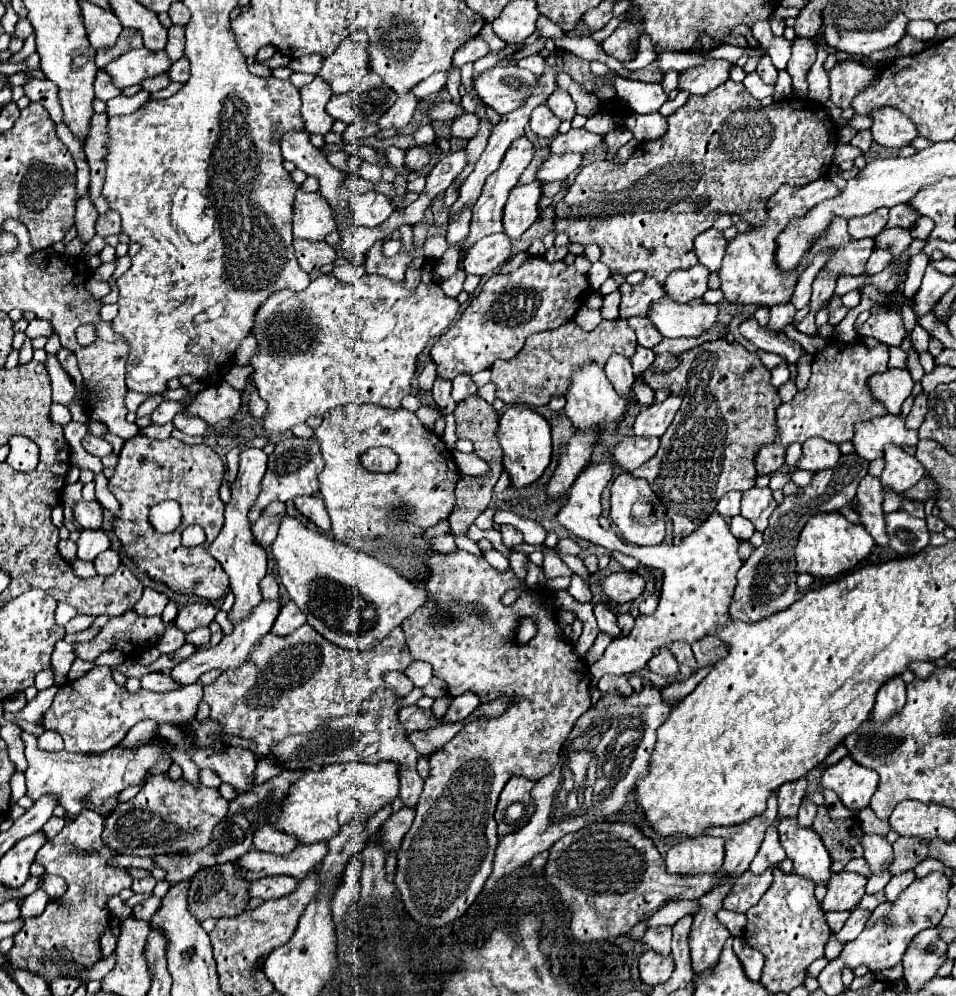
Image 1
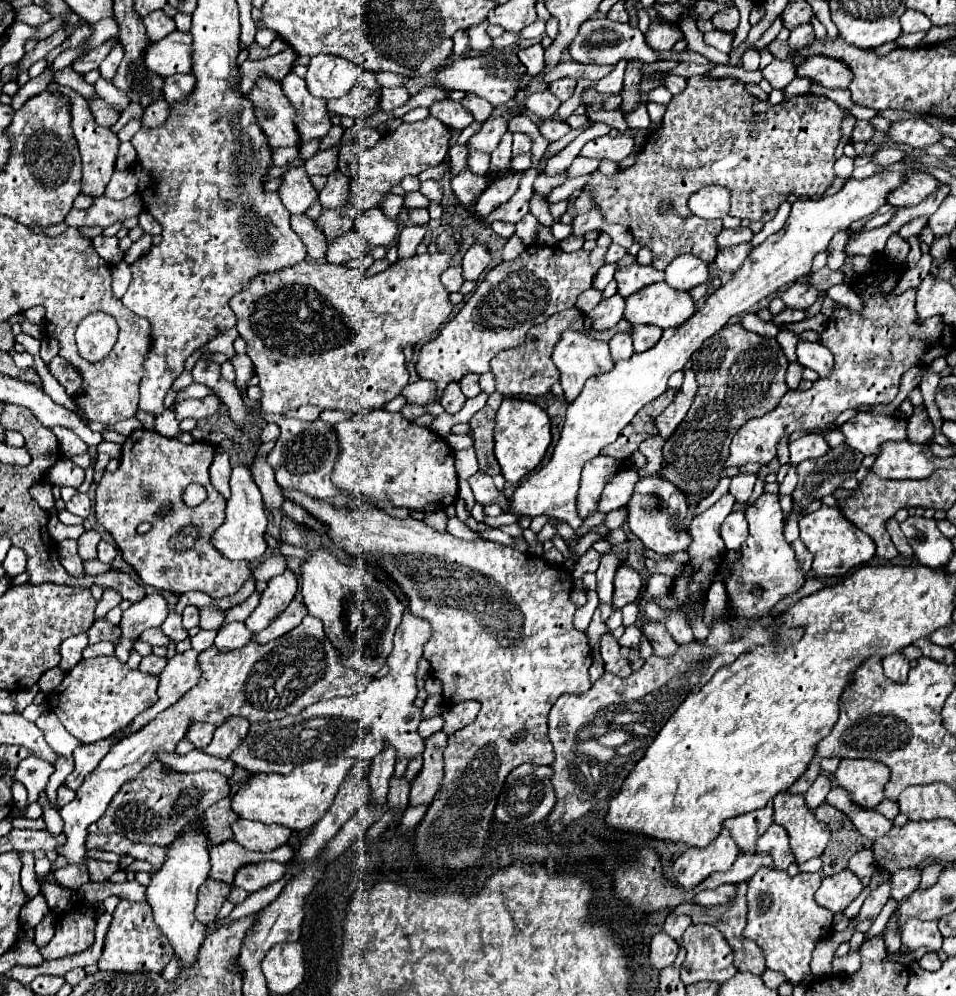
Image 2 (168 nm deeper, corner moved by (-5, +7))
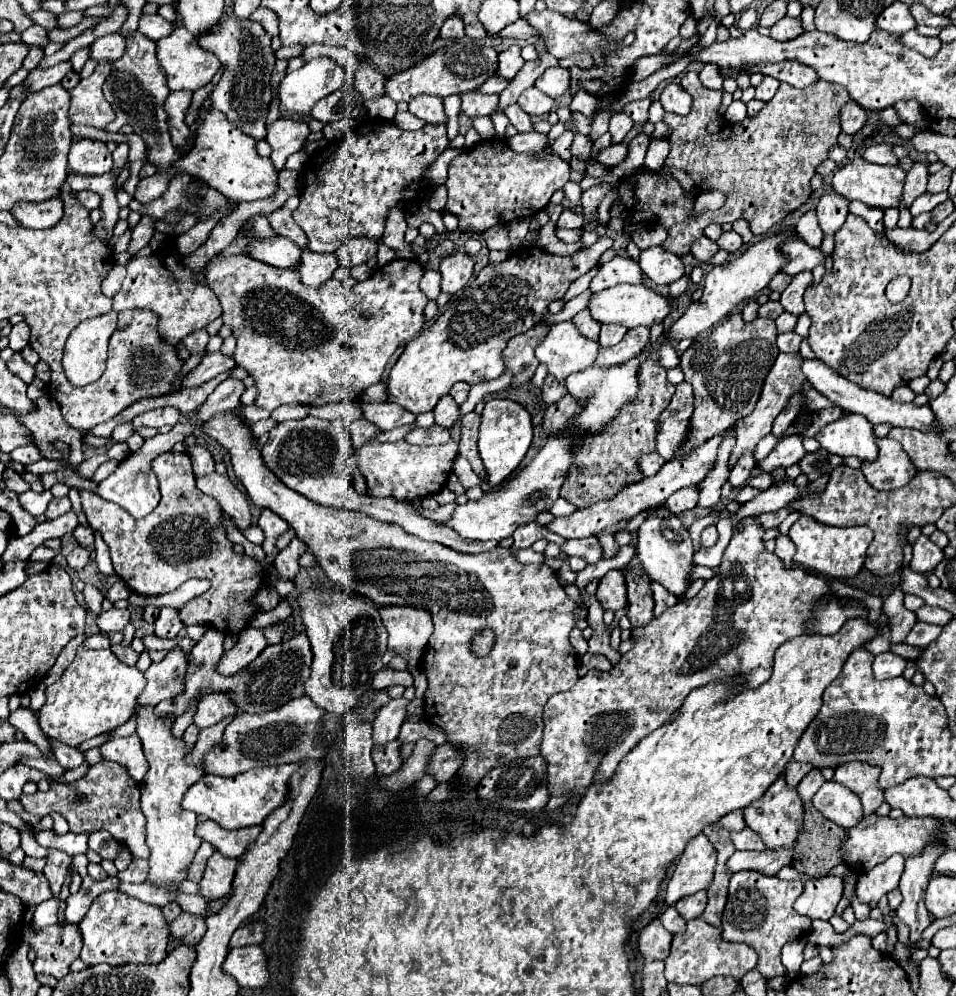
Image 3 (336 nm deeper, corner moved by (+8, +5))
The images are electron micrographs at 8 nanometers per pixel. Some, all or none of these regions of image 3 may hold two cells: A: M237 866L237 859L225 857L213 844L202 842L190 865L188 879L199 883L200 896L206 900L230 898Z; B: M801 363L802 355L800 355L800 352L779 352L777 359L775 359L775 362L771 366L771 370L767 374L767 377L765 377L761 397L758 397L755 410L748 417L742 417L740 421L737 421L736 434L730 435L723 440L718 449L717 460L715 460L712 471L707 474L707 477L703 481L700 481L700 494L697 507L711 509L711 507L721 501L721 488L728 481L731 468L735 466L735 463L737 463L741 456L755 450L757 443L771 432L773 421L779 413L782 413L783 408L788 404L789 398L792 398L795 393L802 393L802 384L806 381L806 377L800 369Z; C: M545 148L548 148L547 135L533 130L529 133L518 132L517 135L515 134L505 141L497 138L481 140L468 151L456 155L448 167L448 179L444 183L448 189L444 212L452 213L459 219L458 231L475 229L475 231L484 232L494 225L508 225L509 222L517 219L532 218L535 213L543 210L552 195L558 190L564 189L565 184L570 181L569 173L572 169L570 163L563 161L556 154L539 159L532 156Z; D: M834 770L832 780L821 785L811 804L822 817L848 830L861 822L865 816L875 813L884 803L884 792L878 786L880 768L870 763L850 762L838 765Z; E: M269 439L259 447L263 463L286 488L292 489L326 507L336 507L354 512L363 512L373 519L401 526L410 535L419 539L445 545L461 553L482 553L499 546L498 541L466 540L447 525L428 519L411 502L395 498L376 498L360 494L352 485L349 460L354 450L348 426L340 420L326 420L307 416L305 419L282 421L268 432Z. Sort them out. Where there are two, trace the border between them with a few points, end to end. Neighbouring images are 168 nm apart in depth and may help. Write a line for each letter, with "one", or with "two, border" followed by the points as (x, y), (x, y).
A: two, border (216, 851), (205, 862), (205, 870), (200, 882)
B: two, border (735, 435), (731, 454), (727, 461), (727, 468), (729, 470)
C: two, border (505, 141), (512, 150), (531, 154)
D: two, border (832, 780), (840, 782), (856, 796), (861, 803), (862, 811), (865, 815)
E: one

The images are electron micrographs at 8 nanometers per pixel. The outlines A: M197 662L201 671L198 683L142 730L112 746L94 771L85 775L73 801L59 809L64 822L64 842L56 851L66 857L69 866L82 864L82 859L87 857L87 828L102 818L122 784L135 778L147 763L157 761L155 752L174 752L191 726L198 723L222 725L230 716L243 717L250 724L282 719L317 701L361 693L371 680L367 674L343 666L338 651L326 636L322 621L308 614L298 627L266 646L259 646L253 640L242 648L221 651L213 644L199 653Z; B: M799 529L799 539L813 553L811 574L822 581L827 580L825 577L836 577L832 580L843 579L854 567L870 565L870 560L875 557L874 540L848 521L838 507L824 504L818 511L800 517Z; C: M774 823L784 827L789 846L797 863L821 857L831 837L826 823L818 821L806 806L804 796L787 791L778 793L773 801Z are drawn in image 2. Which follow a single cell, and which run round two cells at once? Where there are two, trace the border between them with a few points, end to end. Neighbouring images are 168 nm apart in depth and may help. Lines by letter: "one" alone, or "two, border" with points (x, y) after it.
A: one
B: one
C: one

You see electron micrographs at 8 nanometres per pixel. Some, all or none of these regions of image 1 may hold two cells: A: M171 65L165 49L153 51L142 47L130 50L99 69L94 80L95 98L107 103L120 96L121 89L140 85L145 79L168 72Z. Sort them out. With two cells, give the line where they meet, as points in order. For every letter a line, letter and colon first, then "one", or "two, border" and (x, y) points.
A: two, border (99, 70), (105, 73), (109, 80), (120, 89)

